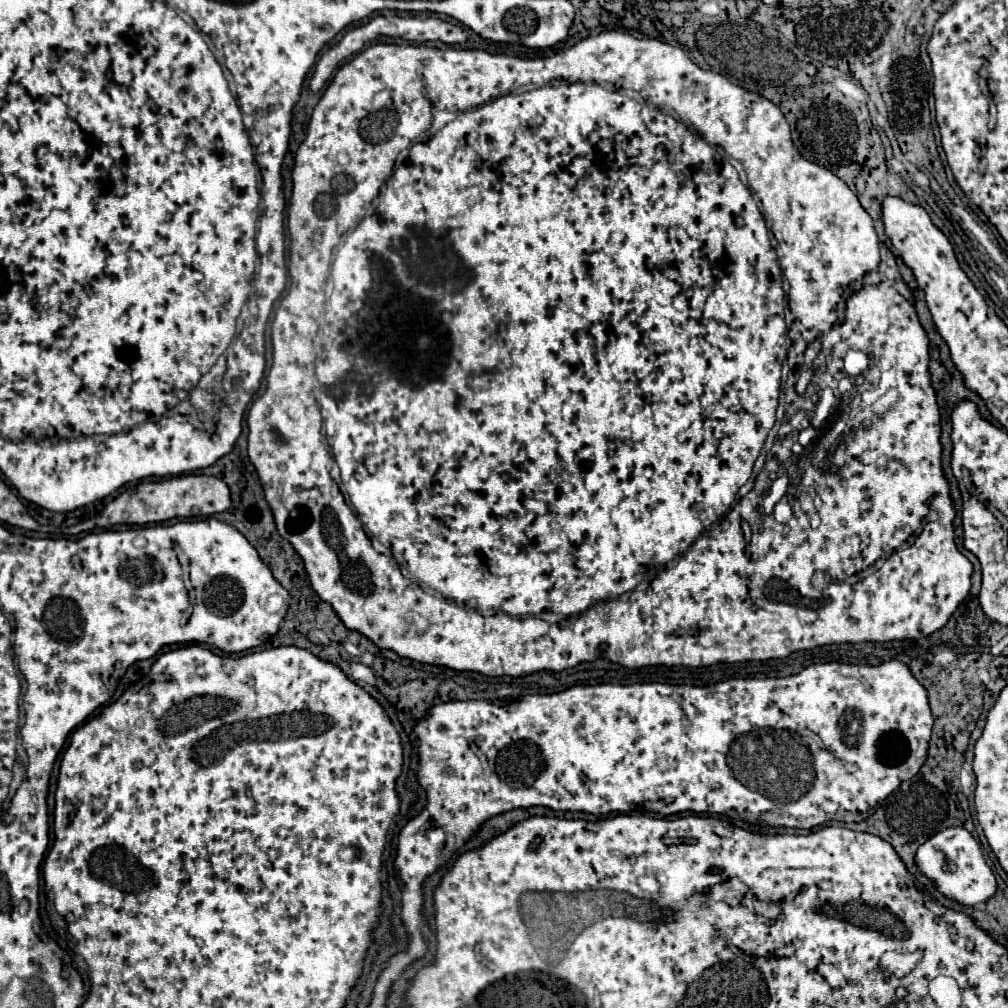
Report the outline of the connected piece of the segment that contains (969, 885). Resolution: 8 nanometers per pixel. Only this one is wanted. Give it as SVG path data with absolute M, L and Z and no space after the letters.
M950 827L930 837L918 847L914 861L920 873L928 877L944 897L954 899L964 907L986 905L996 893L996 877L984 861L980 844L964 827Z

